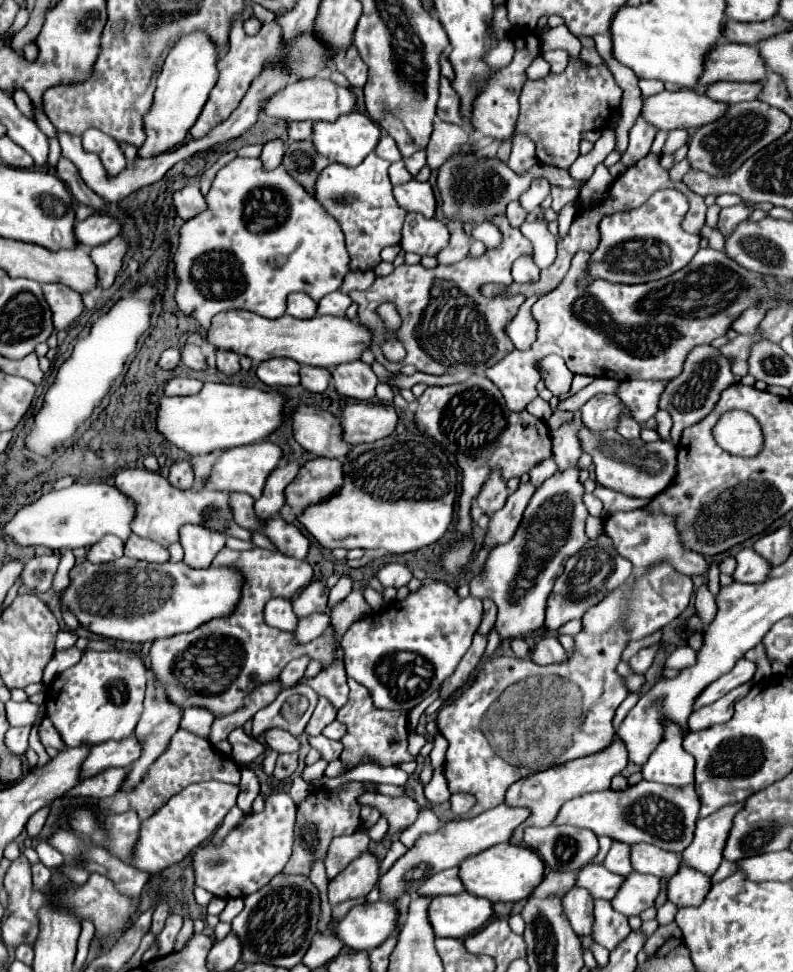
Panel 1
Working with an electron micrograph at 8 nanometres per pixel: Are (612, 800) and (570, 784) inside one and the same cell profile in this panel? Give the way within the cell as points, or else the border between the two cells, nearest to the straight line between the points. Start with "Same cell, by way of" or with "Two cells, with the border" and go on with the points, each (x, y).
Two cells, with the border (553, 824), (559, 815), (562, 805), (570, 801), (570, 799), (575, 799), (580, 797), (580, 795), (588, 793), (605, 791), (610, 788)

